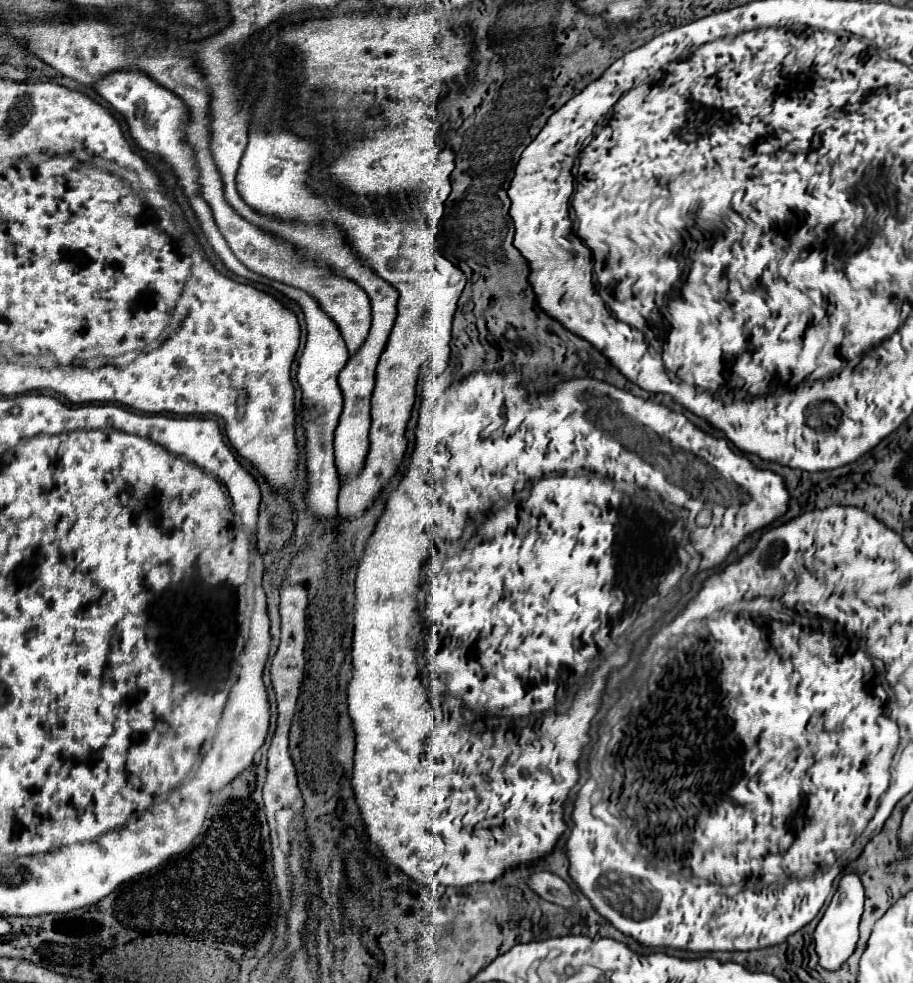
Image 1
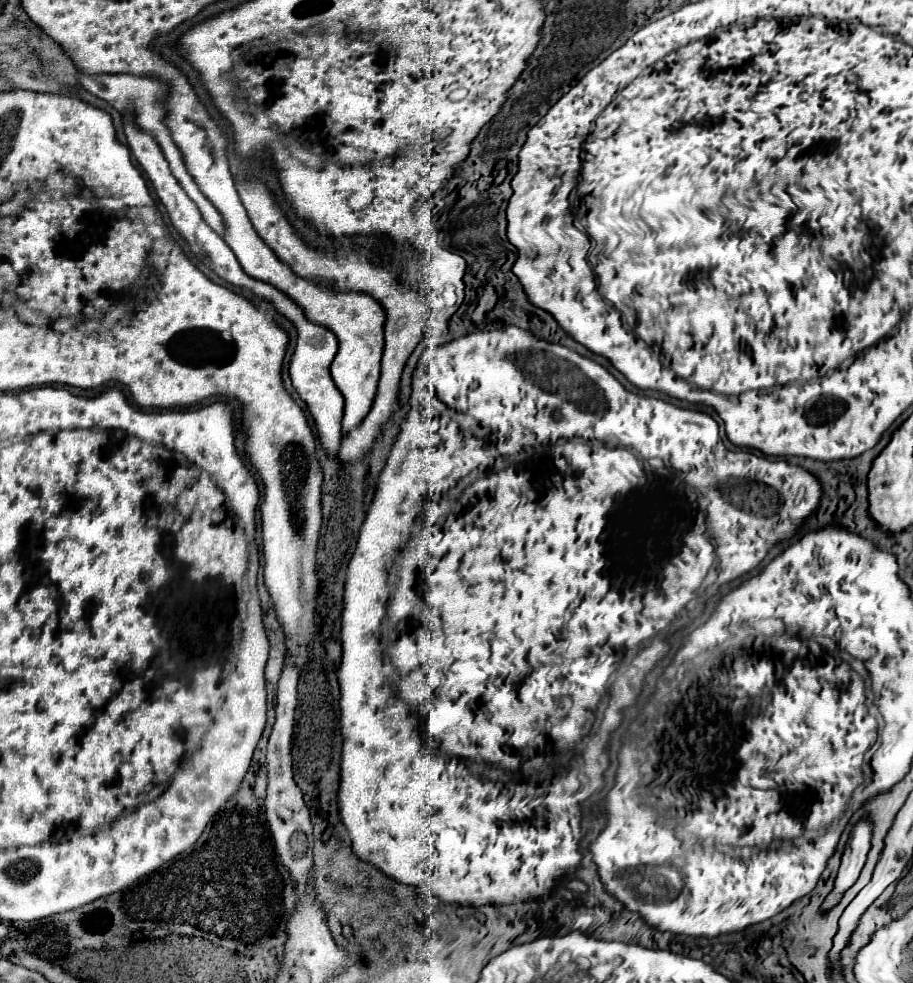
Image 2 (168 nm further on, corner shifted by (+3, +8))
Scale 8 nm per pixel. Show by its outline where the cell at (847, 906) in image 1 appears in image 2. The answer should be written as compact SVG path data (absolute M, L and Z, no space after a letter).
M868 819L854 825L850 839L846 843L846 851L842 855L842 863L840 863L840 869L834 881L834 889L828 893L826 901L820 907L822 913L828 913L828 909L836 907L836 903L842 901L846 889L850 889L858 881L866 855L870 851L870 837L872 837L872 825Z

